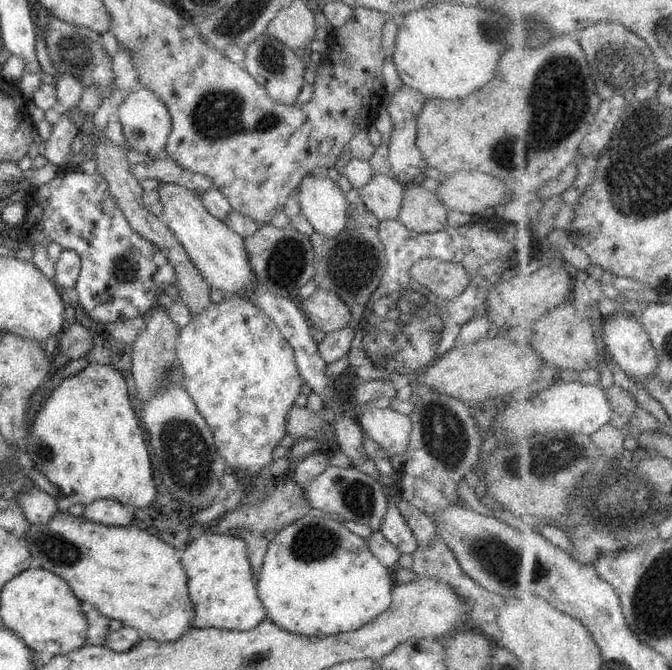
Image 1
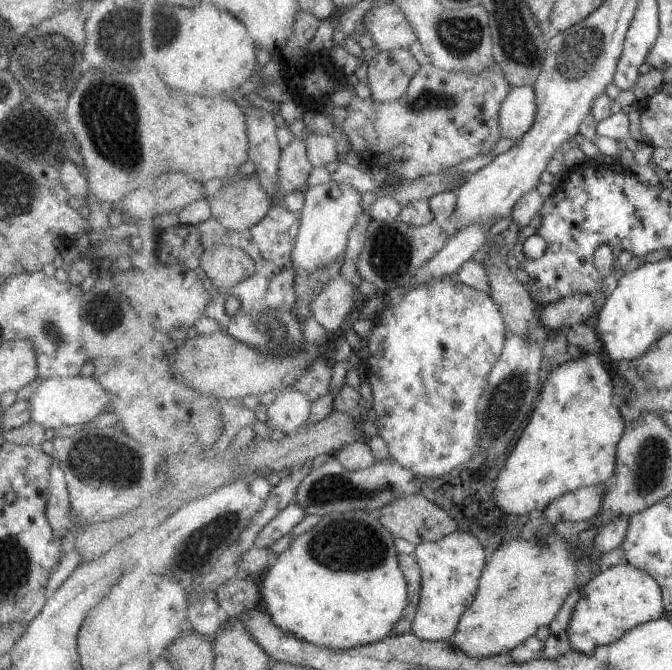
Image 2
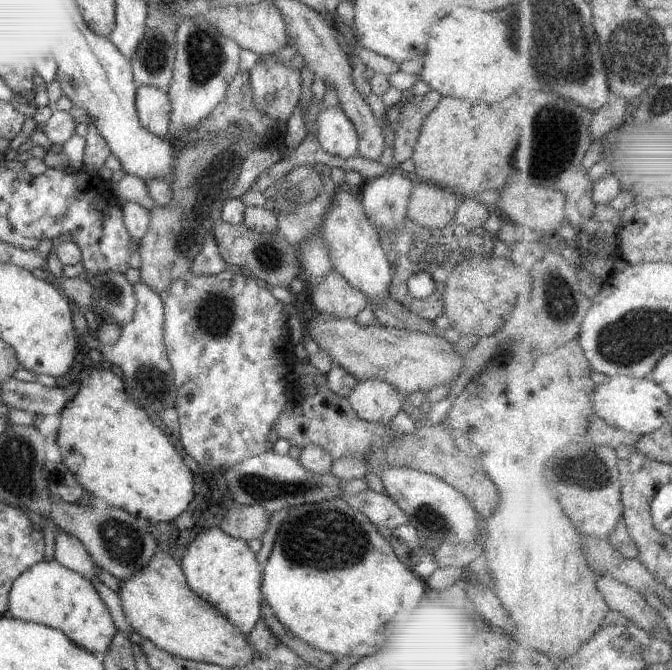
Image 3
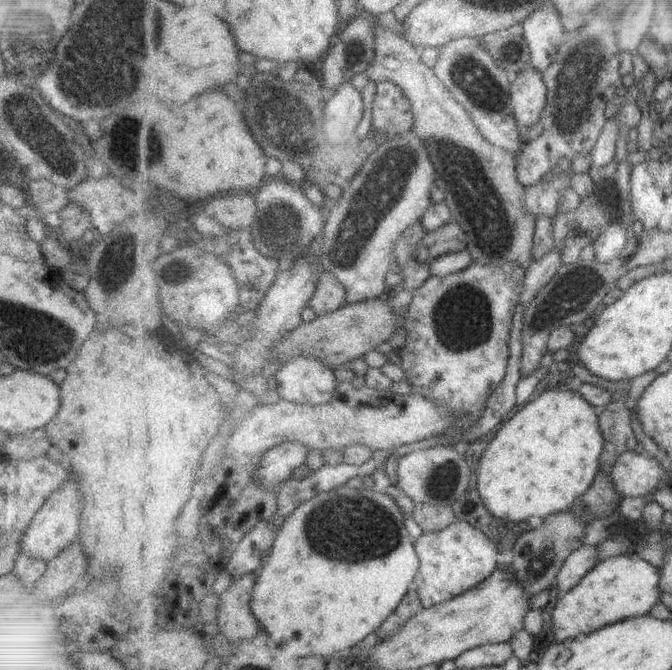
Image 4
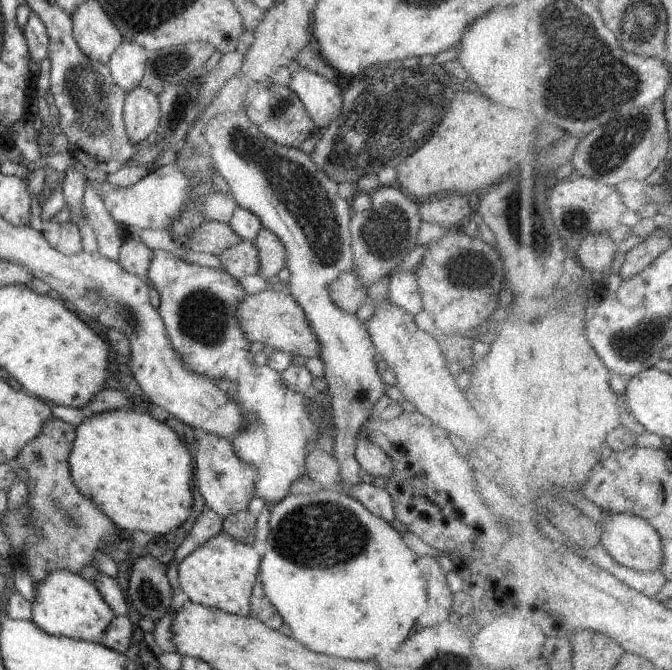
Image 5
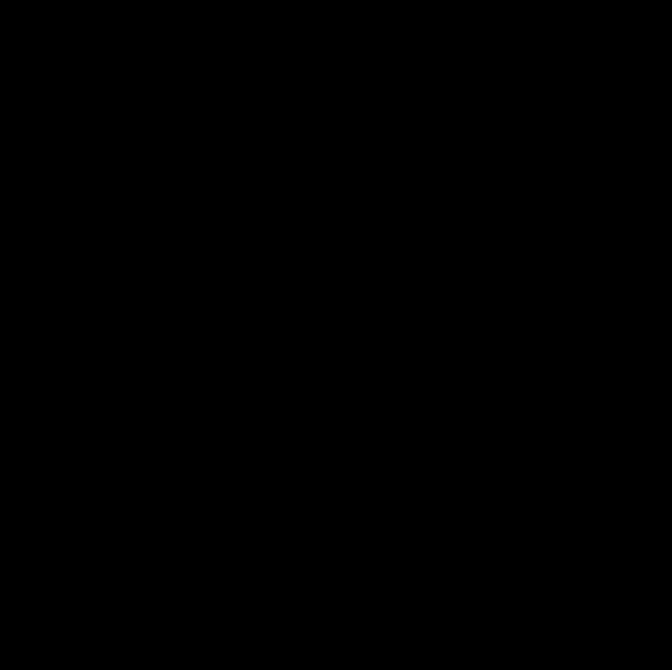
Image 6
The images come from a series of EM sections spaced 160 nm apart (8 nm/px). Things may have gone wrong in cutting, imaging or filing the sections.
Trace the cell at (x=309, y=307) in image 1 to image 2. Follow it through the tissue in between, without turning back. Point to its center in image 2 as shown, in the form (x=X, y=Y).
(x=339, y=300)

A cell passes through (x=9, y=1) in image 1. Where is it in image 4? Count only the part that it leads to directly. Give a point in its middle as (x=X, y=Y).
(x=633, y=23)

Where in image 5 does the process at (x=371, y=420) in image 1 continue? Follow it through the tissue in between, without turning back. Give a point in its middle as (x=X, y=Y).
(x=292, y=198)

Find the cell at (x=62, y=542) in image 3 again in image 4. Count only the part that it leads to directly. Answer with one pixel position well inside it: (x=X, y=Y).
(x=581, y=561)

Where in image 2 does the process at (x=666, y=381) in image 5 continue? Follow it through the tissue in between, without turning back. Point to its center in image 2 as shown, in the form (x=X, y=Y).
(x=76, y=401)

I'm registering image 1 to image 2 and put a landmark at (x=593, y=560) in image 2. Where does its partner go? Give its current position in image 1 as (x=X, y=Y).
(x=68, y=560)

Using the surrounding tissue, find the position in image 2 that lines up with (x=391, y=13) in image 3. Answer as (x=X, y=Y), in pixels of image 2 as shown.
(x=280, y=13)

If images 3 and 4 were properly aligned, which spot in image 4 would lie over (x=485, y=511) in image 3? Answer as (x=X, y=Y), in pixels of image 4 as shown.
(x=185, y=504)

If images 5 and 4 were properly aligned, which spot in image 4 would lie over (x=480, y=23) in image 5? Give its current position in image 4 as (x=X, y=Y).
(x=196, y=21)

